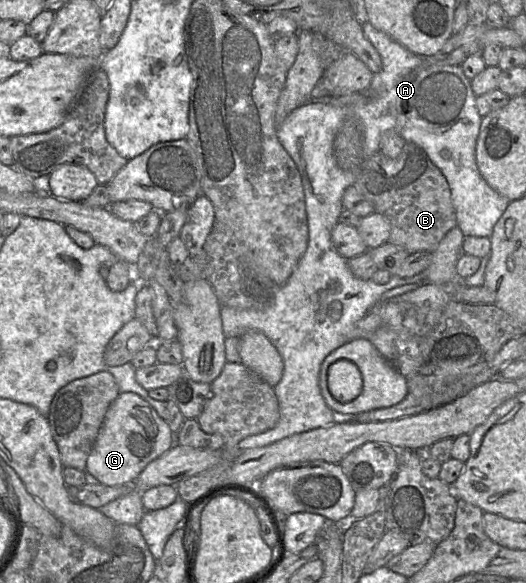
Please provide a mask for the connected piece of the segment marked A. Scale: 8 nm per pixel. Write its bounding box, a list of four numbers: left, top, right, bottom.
[220,21,510,450]

